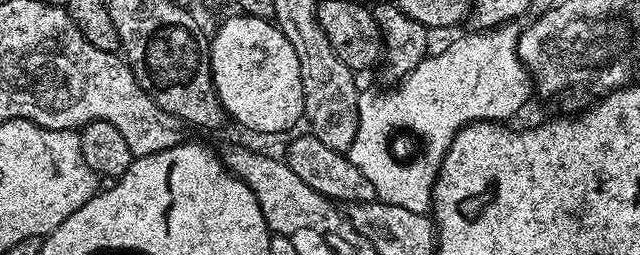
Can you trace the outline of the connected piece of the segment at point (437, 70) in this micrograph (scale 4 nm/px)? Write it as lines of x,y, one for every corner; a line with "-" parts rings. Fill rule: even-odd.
513,24
499,25
489,31
473,31
467,37
458,37
447,49
438,54
428,55
412,72
407,73
387,93
363,92
358,98
358,130
356,139
350,144
348,156
351,161
368,175
374,189
422,189
422,206
429,210
432,202
426,197
426,161
422,157
444,159
448,147
452,147
452,139
465,125
473,121
509,122
530,101
532,97
532,78
520,58
518,58
519,30
-
394,129
402,129
406,133
406,141
394,141
-
410,133
418,137
418,141
410,141
-
390,157
418,157
414,165
398,165
398,161
390,161

